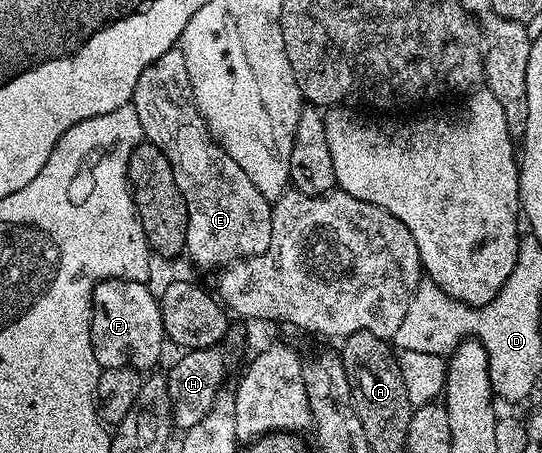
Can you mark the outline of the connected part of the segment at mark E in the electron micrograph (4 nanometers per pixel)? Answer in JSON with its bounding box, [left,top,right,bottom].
[133,47,273,271]

